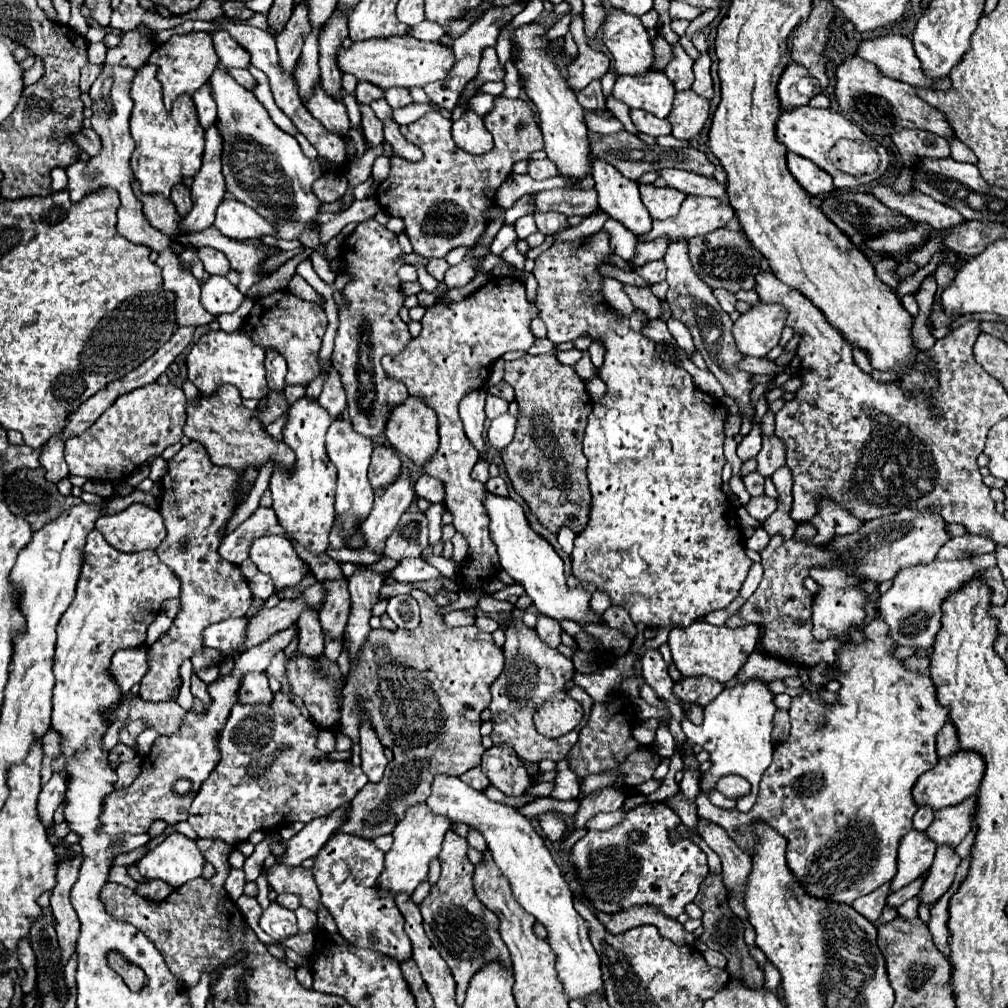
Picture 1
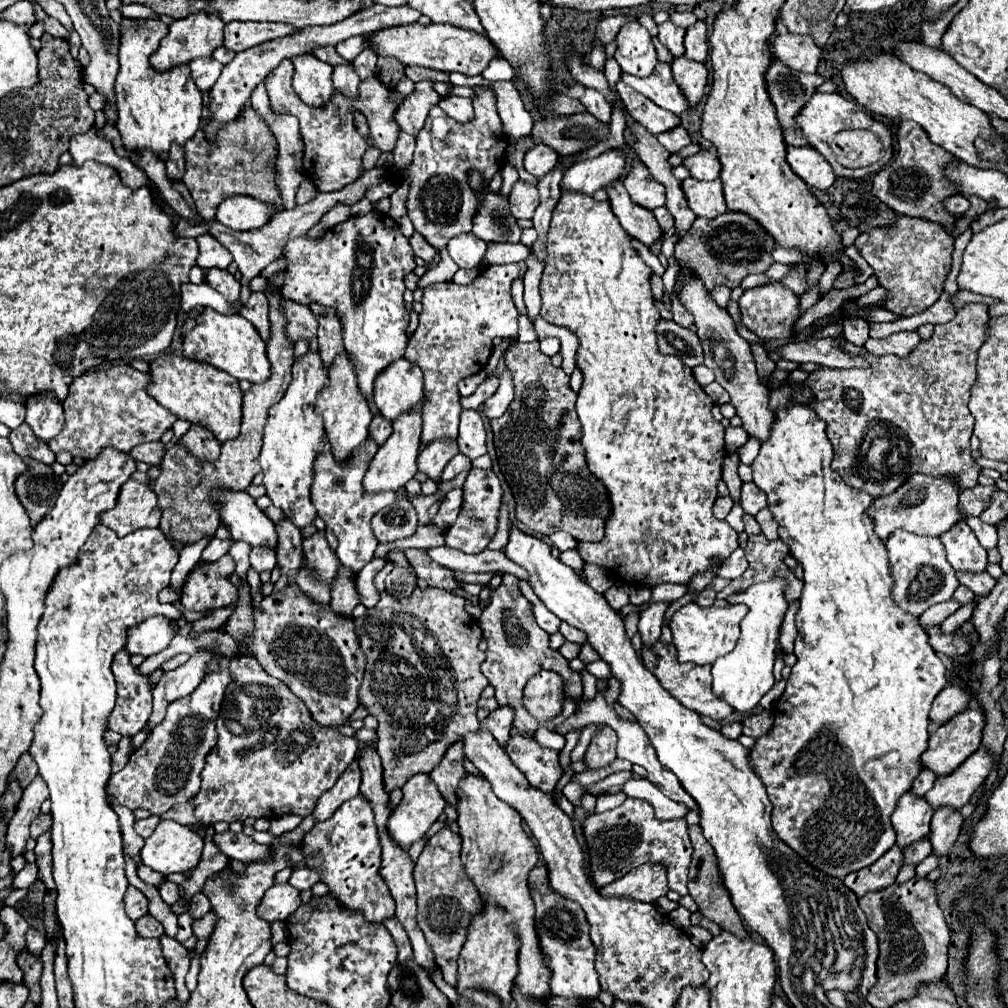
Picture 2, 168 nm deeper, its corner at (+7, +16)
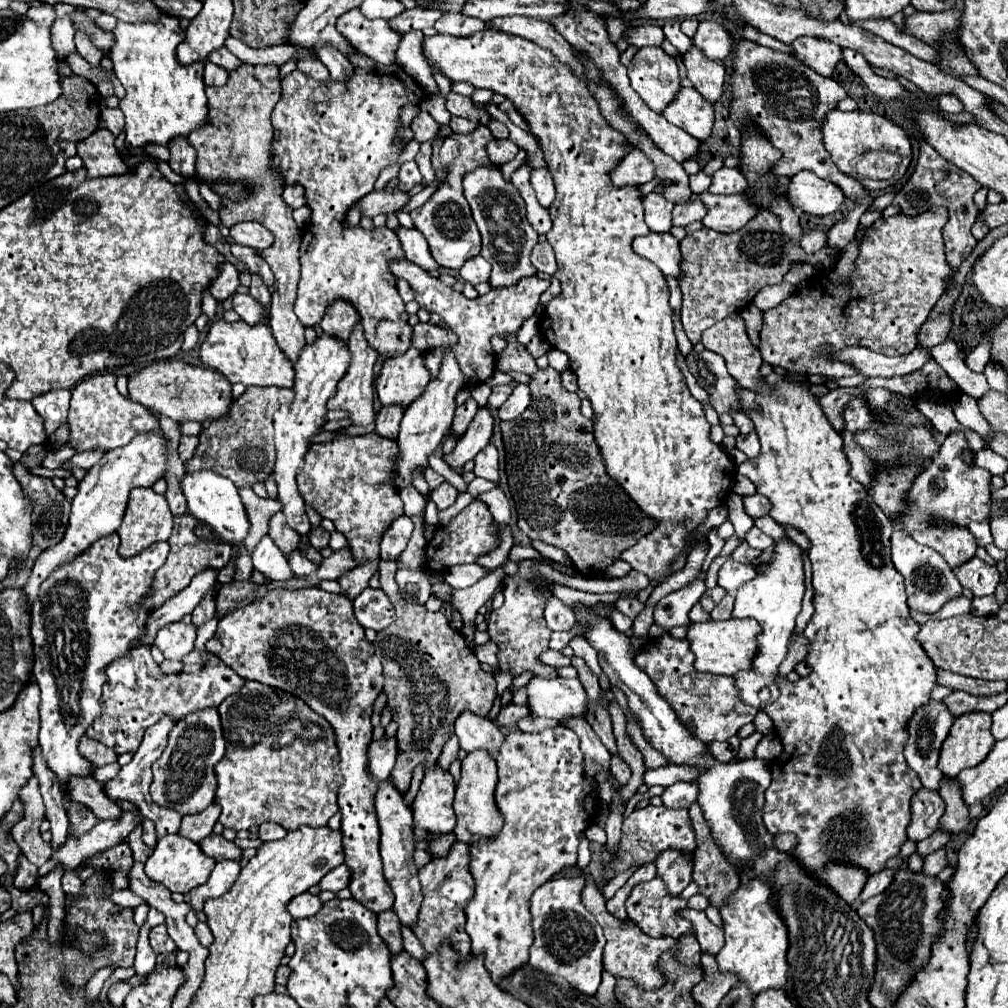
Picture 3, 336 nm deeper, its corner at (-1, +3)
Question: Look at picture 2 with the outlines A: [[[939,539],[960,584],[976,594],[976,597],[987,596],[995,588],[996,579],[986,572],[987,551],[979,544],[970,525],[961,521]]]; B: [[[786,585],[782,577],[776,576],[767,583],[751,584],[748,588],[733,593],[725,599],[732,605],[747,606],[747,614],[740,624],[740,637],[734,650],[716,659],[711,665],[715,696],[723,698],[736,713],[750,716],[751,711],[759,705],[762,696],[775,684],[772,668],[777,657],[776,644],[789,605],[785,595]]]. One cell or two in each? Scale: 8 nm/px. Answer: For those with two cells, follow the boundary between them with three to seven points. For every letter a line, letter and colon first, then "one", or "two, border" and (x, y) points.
A: two, border (956, 571), (971, 571), (985, 571)
B: one

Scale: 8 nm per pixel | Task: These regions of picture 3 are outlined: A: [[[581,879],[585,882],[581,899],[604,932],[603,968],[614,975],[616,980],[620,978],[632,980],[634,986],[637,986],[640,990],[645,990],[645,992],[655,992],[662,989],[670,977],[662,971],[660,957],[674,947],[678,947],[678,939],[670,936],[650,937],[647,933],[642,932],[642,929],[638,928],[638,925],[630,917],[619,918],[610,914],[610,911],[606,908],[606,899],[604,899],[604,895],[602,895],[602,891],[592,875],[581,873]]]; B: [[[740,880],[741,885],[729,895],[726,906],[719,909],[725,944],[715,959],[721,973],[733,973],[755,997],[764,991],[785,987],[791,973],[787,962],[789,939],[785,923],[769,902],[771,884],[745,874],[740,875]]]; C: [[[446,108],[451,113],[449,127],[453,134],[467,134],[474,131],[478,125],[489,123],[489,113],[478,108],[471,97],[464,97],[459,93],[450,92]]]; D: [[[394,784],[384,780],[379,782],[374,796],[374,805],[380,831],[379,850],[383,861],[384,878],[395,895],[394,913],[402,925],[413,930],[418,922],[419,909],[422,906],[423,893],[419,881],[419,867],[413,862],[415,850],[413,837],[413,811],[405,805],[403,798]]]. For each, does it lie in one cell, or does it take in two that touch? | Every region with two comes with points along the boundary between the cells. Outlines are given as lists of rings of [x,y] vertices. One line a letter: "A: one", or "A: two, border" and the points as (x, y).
A: one
B: one
C: two, border (451, 116), (464, 116), (477, 125)
D: one

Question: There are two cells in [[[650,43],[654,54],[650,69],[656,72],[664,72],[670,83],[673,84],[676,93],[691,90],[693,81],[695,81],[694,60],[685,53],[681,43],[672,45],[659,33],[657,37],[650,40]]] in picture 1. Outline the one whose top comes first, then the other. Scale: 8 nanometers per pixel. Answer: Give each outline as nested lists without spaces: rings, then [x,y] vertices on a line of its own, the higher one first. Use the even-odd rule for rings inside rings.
[[[657,34],[657,37],[650,40],[652,44],[652,52],[654,54],[654,60],[650,69],[656,72],[664,72],[665,67],[668,67],[669,62],[673,60],[675,50],[673,45],[663,37],[662,34]]]
[[[681,43],[673,45],[675,55],[673,60],[665,67],[665,75],[676,90],[676,93],[686,92],[692,89],[695,81],[693,73],[694,60],[685,53]]]

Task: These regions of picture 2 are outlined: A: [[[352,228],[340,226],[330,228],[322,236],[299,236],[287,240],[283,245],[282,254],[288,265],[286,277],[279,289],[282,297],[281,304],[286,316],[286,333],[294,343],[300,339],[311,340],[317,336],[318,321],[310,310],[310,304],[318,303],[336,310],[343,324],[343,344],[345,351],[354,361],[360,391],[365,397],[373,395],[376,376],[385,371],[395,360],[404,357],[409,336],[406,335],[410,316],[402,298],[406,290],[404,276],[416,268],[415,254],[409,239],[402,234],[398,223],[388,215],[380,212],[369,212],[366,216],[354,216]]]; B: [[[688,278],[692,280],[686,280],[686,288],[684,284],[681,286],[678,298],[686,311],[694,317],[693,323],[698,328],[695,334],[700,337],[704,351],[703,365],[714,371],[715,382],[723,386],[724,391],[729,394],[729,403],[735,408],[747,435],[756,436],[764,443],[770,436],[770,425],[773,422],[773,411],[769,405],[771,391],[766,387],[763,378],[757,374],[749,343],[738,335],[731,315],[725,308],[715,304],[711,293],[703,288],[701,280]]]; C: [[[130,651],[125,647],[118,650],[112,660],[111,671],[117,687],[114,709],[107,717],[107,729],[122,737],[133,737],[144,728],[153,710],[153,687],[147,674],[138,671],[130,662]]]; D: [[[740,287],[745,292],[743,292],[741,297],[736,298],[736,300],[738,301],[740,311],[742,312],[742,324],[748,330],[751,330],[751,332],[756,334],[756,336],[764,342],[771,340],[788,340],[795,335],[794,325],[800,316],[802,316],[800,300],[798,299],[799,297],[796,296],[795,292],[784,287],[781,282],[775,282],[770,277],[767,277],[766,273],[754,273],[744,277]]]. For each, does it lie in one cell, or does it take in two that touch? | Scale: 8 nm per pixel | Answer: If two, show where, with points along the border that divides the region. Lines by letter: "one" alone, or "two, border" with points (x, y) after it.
A: two, border (282, 298), (290, 299), (309, 307)
B: one
C: one
D: two, border (774, 281), (759, 285), (744, 290)

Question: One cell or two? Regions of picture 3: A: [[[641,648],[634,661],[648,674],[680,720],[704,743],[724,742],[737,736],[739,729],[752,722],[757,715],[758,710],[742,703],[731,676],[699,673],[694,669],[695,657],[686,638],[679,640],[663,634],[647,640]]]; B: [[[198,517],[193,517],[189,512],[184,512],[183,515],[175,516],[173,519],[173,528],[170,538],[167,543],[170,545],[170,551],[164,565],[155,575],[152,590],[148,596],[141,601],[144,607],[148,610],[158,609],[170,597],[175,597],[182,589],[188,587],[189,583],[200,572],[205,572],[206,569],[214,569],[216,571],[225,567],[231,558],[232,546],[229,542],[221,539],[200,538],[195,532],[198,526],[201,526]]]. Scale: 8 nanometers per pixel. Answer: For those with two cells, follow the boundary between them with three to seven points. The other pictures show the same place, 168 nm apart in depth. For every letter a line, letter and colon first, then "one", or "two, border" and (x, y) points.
A: one
B: one

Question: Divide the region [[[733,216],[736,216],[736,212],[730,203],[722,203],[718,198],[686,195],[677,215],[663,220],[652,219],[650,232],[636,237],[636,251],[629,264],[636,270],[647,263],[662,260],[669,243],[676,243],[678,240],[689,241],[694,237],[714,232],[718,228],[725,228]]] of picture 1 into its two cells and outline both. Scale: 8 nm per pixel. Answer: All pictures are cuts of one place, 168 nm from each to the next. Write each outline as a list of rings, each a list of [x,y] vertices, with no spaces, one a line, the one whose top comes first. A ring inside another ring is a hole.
[[[686,195],[677,215],[663,220],[652,219],[650,232],[636,237],[637,243],[648,243],[659,237],[669,243],[692,239],[697,236],[725,228],[736,216],[730,203],[722,203],[718,198]]]
[[[662,237],[648,243],[637,243],[633,259],[629,264],[636,270],[638,267],[644,266],[647,263],[662,260],[665,256],[668,244],[668,239]]]

